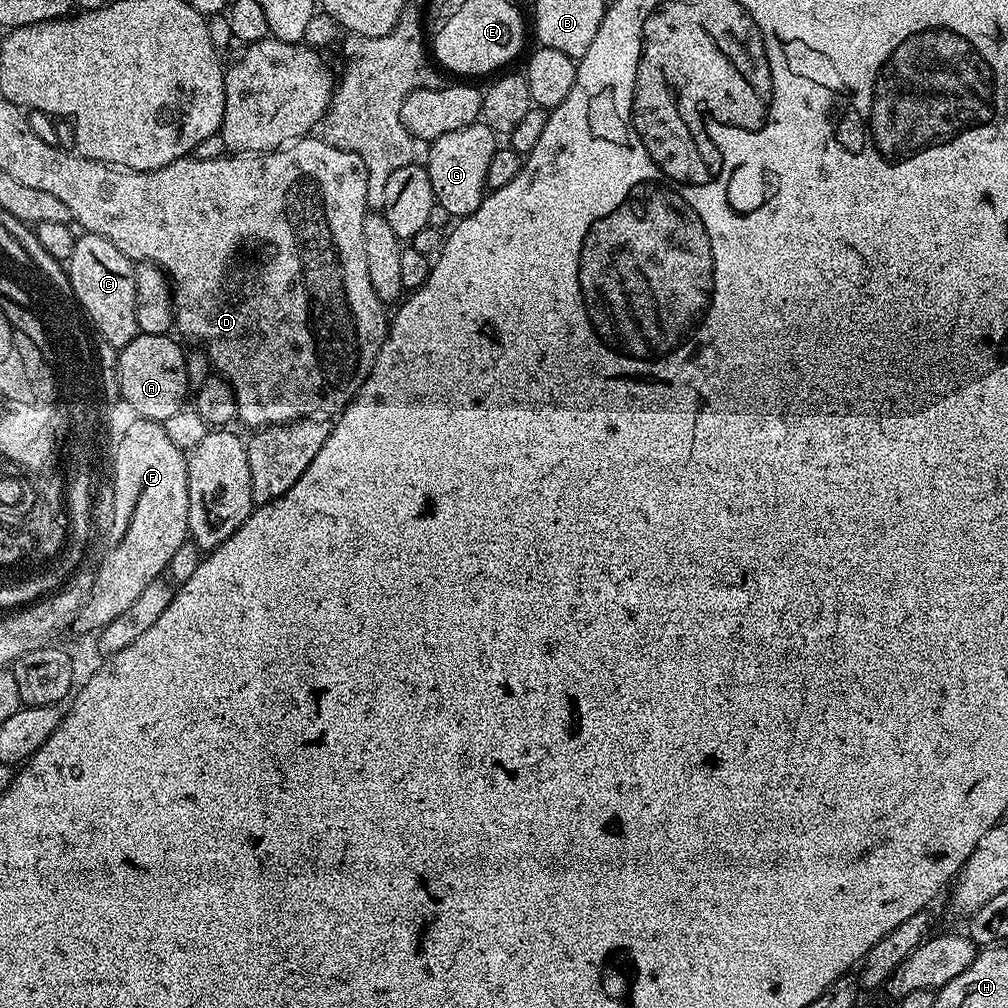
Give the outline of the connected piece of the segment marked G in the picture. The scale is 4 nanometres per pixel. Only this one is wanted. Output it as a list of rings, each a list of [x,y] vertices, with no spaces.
[[[477,122],[462,126],[462,130],[450,130],[442,138],[431,141],[426,159],[430,174],[430,186],[436,195],[436,203],[445,208],[454,218],[463,218],[474,214],[486,195],[486,170],[490,167],[490,158],[494,158],[498,147],[497,133],[487,124]]]

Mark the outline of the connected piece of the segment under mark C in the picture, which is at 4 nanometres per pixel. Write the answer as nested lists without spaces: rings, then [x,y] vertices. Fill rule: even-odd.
[[[93,232],[77,235],[74,254],[66,262],[69,282],[82,306],[88,307],[94,317],[94,326],[103,329],[105,342],[117,350],[126,347],[140,332],[136,317],[136,270],[133,261]]]

